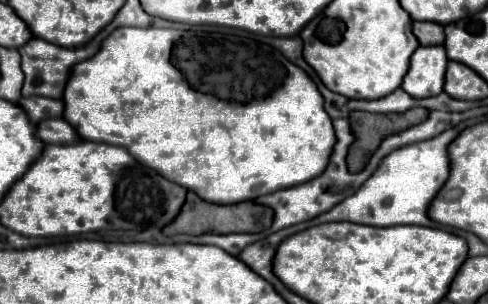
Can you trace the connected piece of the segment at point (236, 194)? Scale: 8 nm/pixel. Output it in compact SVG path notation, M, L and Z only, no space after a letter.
M117 28L111 36L105 38L101 50L93 58L87 58L85 62L77 62L77 66L73 66L69 82L65 86L63 104L63 118L77 130L77 134L83 140L123 146L129 150L129 154L133 154L137 162L149 166L151 170L157 170L163 178L169 178L171 182L177 182L187 190L193 190L199 198L213 204L235 204L243 200L253 200L271 194L273 190L283 190L307 182L309 178L315 178L317 174L321 174L321 170L325 170L325 162L329 162L329 150L333 150L331 118L329 114L325 114L323 98L313 80L305 74L305 70L289 62L279 50L267 44L259 44L257 40L231 34L225 36L175 28Z

